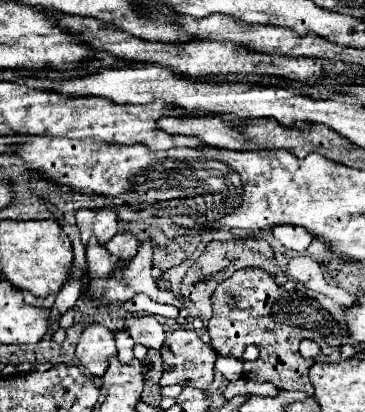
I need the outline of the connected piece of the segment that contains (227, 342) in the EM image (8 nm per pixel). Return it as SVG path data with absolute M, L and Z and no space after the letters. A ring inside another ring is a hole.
M242 268L232 278L224 280L212 294L214 314L208 320L208 334L212 338L210 346L224 356L240 358L246 346L254 344L260 350L260 358L254 362L244 362L244 376L248 380L272 382L280 390L302 390L312 396L312 384L308 380L308 370L314 362L334 364L340 360L340 346L346 334L346 322L330 310L330 304L322 304L312 298L308 288L296 282L292 290L278 286L274 278L260 268ZM234 294L238 304L228 308L226 296ZM310 338L320 344L322 354L316 360L306 360L298 352L298 344Z

